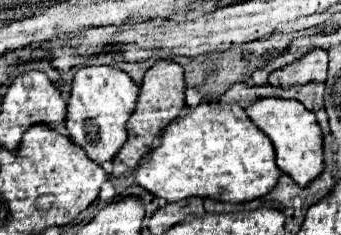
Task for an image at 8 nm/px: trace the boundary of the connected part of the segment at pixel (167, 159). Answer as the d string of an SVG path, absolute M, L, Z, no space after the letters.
M201 102L185 118L175 120L161 134L161 146L133 172L137 184L167 202L199 196L219 202L249 202L269 194L281 176L271 140L237 104Z

